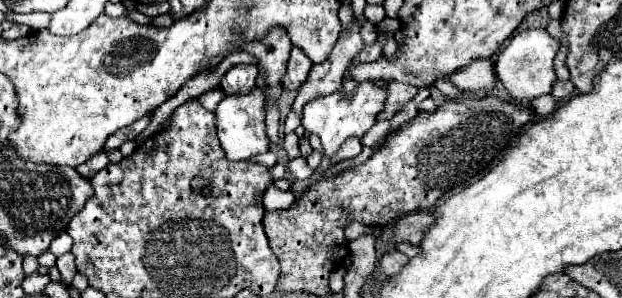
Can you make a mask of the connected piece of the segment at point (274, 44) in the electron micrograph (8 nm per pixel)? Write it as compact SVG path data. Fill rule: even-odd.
M273 28L273 32L265 36L265 40L255 40L253 44L249 44L249 48L245 48L245 52L257 56L259 70L265 70L267 74L267 104L275 102L281 96L281 78L285 74L291 48L293 44L287 32L281 32L281 28Z

